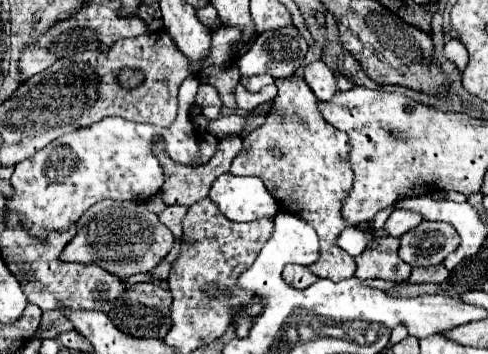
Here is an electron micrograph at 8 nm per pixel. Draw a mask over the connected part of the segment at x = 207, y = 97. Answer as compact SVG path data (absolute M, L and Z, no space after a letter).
M207 83L199 85L199 91L195 95L195 103L201 105L201 107L222 106L218 91L212 85L207 85Z

